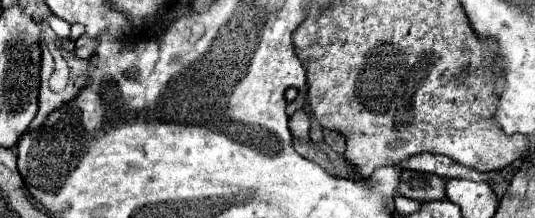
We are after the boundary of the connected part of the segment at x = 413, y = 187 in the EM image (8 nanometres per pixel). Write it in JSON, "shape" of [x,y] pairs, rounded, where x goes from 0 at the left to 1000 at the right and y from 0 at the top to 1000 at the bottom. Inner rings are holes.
{"shape":[[[755,780],[748,798],[744,890],[770,908],[770,917],[781,917],[781,927],[826,917],[830,908],[830,844],[834,844],[834,826],[815,807],[815,798]]]}

